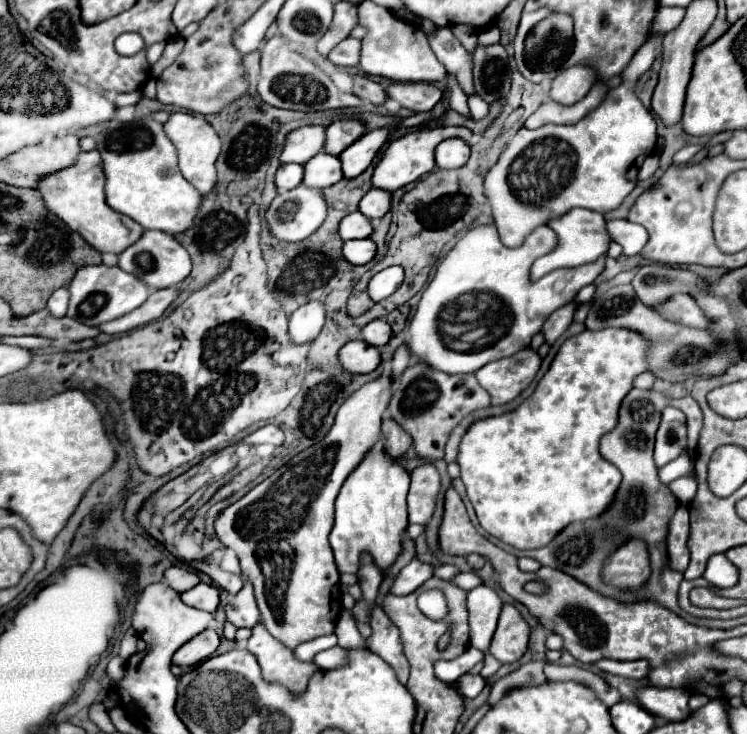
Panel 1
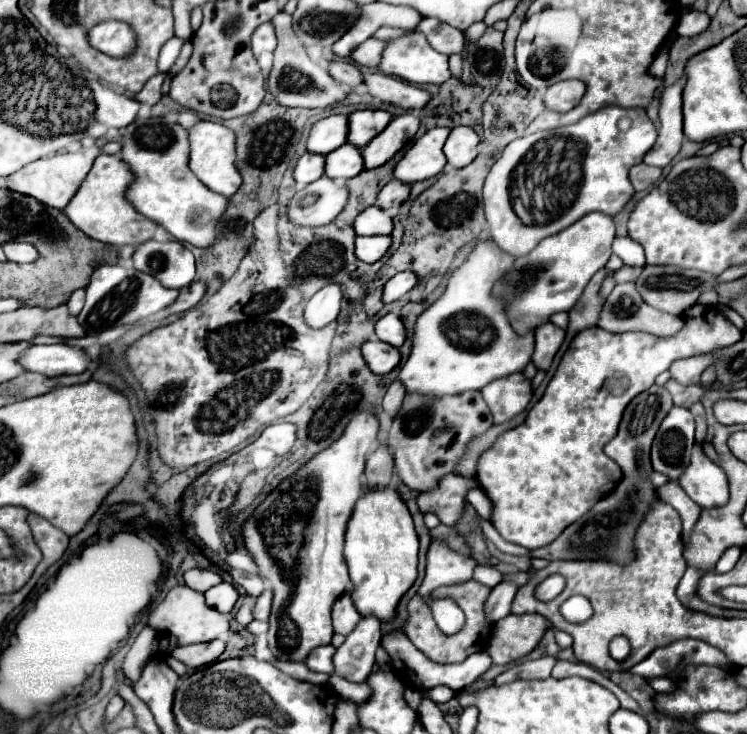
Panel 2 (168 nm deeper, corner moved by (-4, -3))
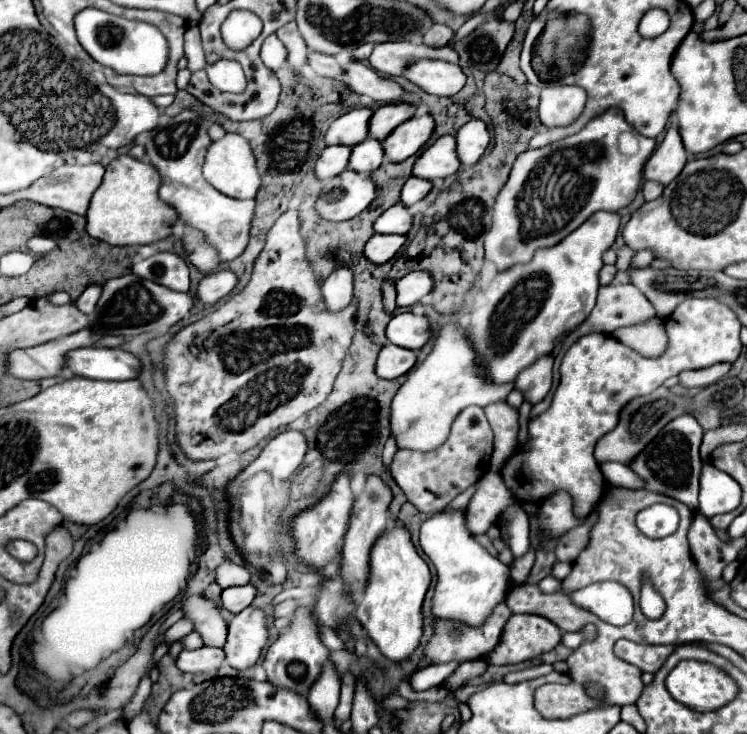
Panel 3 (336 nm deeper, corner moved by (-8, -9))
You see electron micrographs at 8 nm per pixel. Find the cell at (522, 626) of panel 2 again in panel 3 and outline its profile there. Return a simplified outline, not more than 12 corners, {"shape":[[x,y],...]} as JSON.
{"shape":[[513,614],[489,664],[533,660],[561,642],[535,614]]}

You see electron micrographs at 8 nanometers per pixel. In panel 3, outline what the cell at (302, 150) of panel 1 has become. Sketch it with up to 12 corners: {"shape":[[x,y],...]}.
{"shape":[[355,108],[327,130],[329,144],[359,144],[375,110]]}

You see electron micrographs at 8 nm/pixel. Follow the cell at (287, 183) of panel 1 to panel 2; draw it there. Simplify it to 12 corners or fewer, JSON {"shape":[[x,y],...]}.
{"shape":[[303,154],[293,170],[297,186],[323,176],[321,154]]}

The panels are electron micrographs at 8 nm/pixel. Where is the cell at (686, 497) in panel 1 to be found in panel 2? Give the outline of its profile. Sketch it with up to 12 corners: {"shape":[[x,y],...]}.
{"shape":[[693,448],[677,484],[701,508],[729,500],[725,472]]}

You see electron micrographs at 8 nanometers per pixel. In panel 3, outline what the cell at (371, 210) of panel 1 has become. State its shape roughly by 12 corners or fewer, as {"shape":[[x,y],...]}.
{"shape":[[411,178],[403,186],[401,202],[413,206],[425,198],[433,182]]}

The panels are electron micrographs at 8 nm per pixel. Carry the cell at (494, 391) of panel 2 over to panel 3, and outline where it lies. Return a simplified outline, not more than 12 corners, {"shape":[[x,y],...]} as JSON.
{"shape":[[505,404],[487,406],[495,434],[489,466],[499,472],[519,448],[519,414]]}

